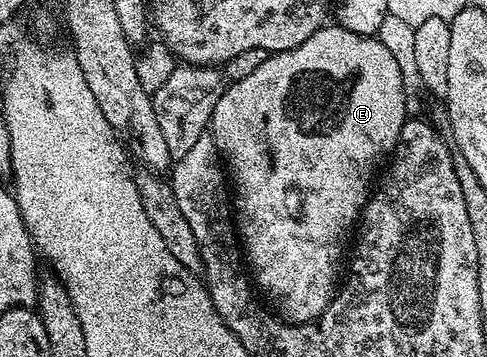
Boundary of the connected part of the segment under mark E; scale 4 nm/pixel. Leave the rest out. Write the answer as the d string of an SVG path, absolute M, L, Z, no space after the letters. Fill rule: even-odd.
M325 25L318 32L314 32L314 36L310 36L310 40L298 44L298 48L273 53L264 64L259 65L254 72L251 72L250 76L231 83L220 95L210 123L210 137L216 141L216 147L220 149L223 161L229 167L233 166L233 170L230 170L230 178L234 183L234 210L238 215L238 234L242 239L242 254L246 259L247 269L250 271L255 285L259 289L261 286L268 293L268 298L272 301L273 306L271 309L283 321L293 324L316 321L320 317L320 313L332 303L338 289L338 279L342 274L340 257L346 254L346 246L345 250L343 246L344 234L350 233L349 235L351 235L353 233L364 204L368 201L370 191L374 186L372 169L375 168L376 162L382 161L384 157L385 161L395 151L396 141L406 121L406 115L404 115L404 74L400 71L400 62L392 55L391 48L386 43L379 42L379 37L355 34L331 25Z

